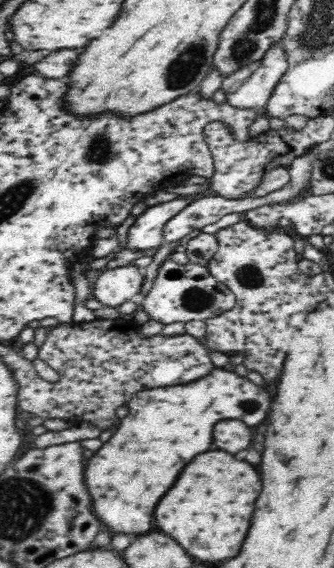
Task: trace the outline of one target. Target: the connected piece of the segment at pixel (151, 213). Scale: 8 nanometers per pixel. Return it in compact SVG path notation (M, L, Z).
M198 194L178 196L146 208L146 211L141 213L136 222L129 228L128 248L146 251L146 249L160 247L160 243L164 241L163 231L167 221L178 215L180 211L184 211L186 206L196 200Z

